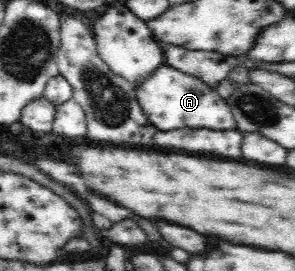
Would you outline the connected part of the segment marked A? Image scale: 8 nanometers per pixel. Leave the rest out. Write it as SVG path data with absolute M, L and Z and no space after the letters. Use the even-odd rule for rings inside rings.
M159 67L149 79L144 80L137 87L139 87L137 101L141 108L145 109L143 113L161 131L179 129L179 127L207 127L219 131L219 129L233 129L235 125L229 105L219 93L215 93L215 89L205 85L201 79L181 73L173 67Z

